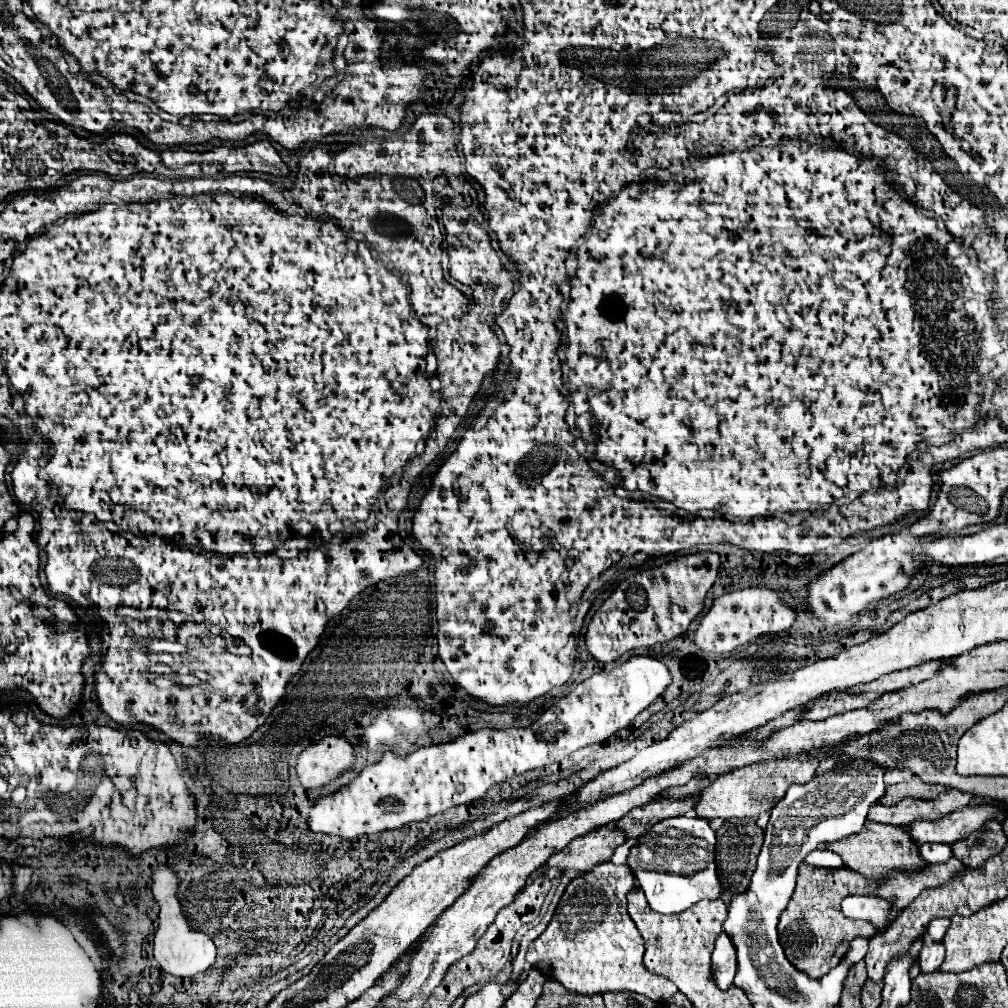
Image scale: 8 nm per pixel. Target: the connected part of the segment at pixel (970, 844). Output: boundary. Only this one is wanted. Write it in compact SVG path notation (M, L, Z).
M987 820L985 826L967 838L955 842L951 846L953 856L961 860L969 868L979 868L989 856L995 856L1003 850L1007 836L997 820Z

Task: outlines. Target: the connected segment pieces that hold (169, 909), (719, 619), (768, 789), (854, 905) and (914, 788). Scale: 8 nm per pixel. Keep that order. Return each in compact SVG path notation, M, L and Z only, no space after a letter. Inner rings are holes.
M161 866L155 870L153 874L153 884L151 884L153 896L161 908L159 912L159 930L155 934L155 946L153 946L153 954L157 964L161 966L163 972L173 974L173 976L197 976L201 972L205 972L213 962L215 962L215 944L213 940L197 930L191 930L191 926L187 924L185 916L181 914L181 906L179 900L175 898L177 892L177 876L169 866Z
M757 586L757 588L743 588L735 590L731 594L725 594L713 602L713 608L703 616L697 632L695 632L695 644L713 654L733 652L737 646L747 644L759 636L779 634L793 626L797 620L797 610L783 602L777 592Z
M801 758L801 760L771 760L765 764L751 764L745 768L737 768L737 772L729 772L729 776L719 776L701 792L699 804L695 804L695 812L701 818L713 820L731 820L731 818L757 818L761 812L771 810L793 784L807 784L813 780L817 772L819 760Z
M853 896L853 898L845 898L841 902L845 916L849 918L861 918L869 924L873 924L873 928L883 934L889 924L891 924L891 908L893 902L887 898L879 898L879 896Z
M913 776L913 778L907 778L907 780L895 784L895 786L889 786L887 796L881 798L881 804L893 806L893 804L897 804L897 802L903 800L903 798L921 798L921 800L929 800L929 798L935 798L939 792L943 792L941 786L921 782L917 776Z

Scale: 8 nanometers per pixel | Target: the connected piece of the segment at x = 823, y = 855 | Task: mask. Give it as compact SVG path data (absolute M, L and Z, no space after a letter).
M813 850L807 858L805 858L807 864L813 864L813 866L821 866L821 868L843 868L843 860L829 852L829 850Z

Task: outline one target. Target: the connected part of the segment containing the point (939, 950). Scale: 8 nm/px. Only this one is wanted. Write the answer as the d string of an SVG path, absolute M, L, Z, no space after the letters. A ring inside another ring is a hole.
M927 942L919 952L921 972L929 974L929 972L939 970L943 958L945 958L945 946L941 942Z

